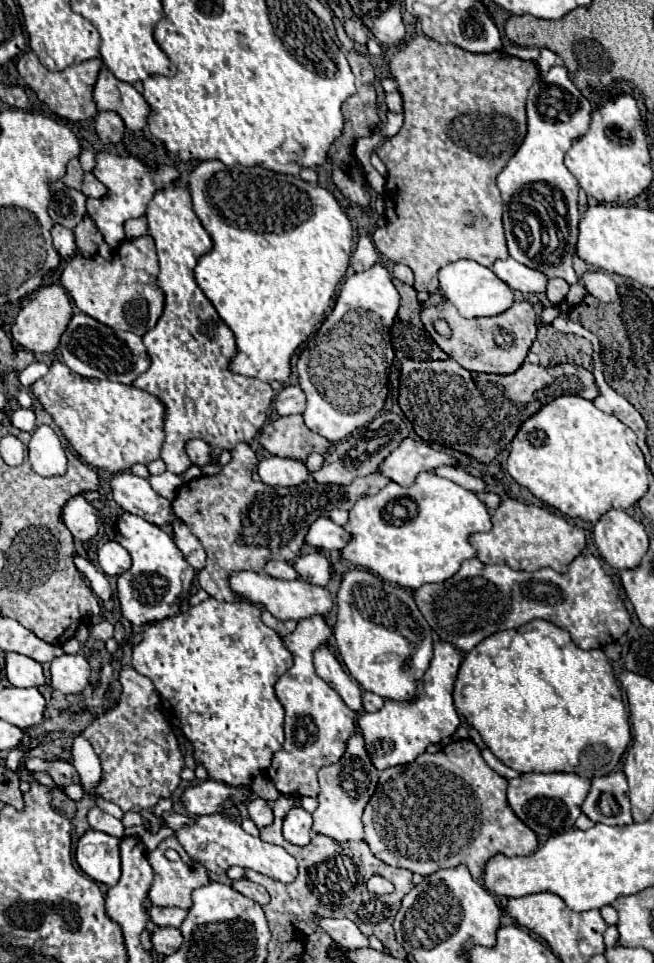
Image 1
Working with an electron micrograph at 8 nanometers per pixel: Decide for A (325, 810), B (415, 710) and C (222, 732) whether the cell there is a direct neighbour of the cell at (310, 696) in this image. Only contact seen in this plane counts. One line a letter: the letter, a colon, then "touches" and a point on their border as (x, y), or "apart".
A: touches (333, 763)
B: touches (354, 722)
C: touches (281, 702)

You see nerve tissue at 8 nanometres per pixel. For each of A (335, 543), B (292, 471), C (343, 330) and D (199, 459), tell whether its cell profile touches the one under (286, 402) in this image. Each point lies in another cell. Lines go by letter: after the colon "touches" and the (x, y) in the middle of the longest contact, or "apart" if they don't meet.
A: apart
B: apart
C: touches (305, 397)
D: apart

